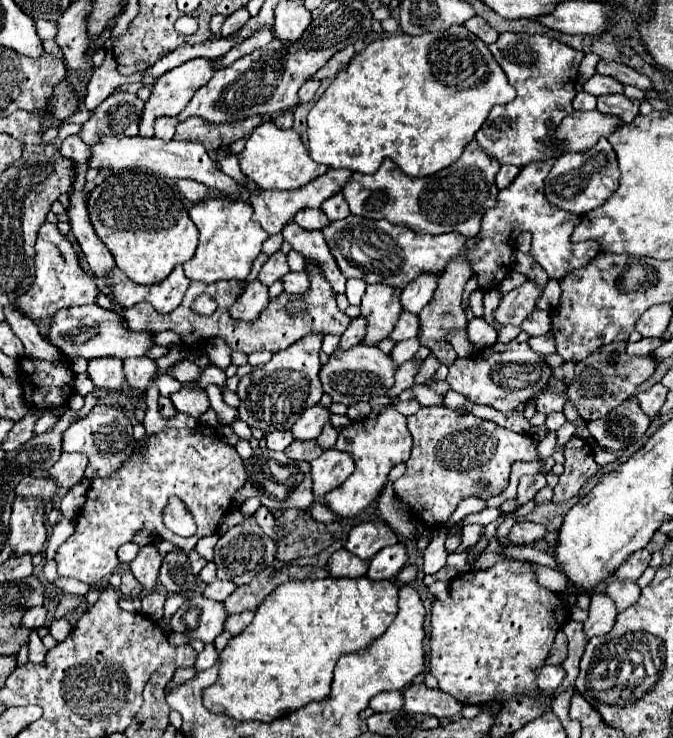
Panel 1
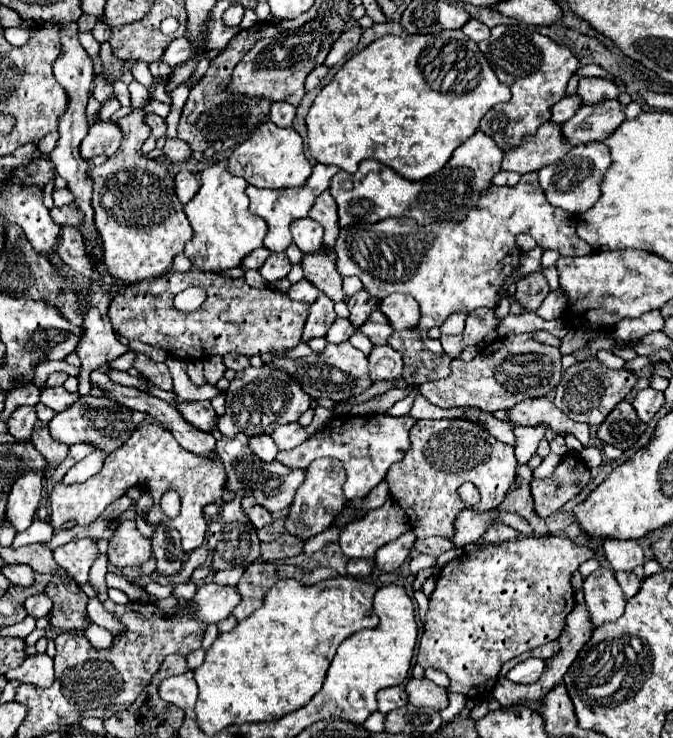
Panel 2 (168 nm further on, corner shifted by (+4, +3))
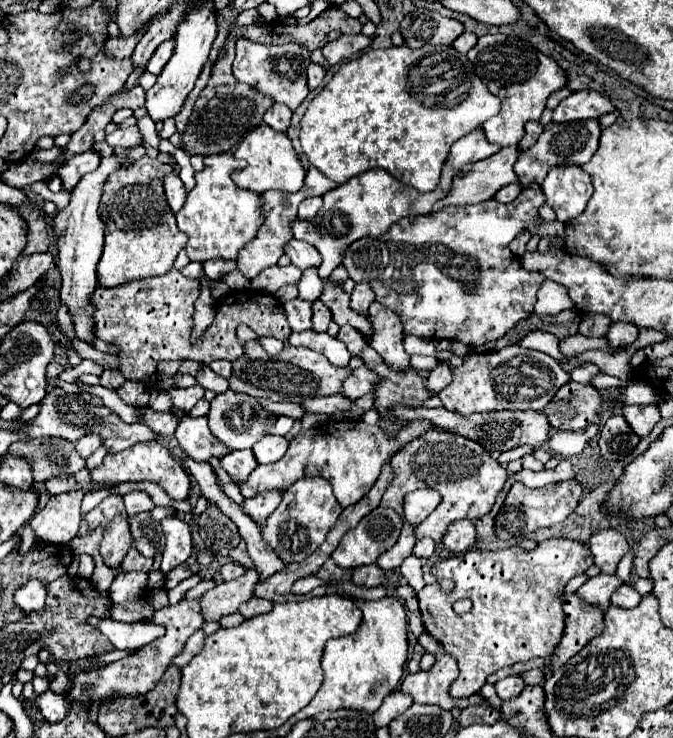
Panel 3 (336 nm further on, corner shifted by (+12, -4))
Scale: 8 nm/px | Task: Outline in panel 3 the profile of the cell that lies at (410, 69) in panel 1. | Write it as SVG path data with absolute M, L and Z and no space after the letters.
M402 44L368 50L362 56L342 64L302 116L300 142L310 164L336 184L344 184L352 176L370 168L384 168L398 182L412 186L418 192L430 192L438 186L442 164L450 146L480 128L498 112L500 98L490 94L472 70L472 62L454 50L454 46L424 44L422 48L412 50Z

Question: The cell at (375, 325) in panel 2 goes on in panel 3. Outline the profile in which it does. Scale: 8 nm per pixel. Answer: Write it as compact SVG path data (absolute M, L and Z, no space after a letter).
M342 326L338 332L338 338L348 346L350 354L360 354L368 346L368 338L352 326Z

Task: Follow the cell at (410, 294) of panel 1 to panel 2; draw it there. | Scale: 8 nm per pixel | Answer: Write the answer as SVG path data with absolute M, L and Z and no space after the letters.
M392 293L392 295L384 297L380 301L378 309L386 315L388 323L392 323L392 327L396 331L414 329L420 319L420 307L418 307L416 299L412 299L410 295L404 295L404 293Z

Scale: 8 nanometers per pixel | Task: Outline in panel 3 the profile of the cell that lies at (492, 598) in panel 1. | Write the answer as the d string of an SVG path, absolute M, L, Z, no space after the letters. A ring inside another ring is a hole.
M556 538L538 544L534 550L522 550L520 546L504 548L504 550L470 550L466 554L450 556L432 566L432 574L438 578L434 584L424 586L418 592L420 614L424 620L426 632L444 648L448 656L454 656L458 662L458 678L450 684L448 692L454 698L466 698L478 694L486 684L486 678L504 666L512 666L516 662L524 662L530 658L548 658L552 654L556 642L560 642L564 632L564 610L560 596L564 594L564 586L570 578L584 574L588 566L592 566L594 558L588 556L588 548L578 540ZM448 578L454 582L450 592L444 592L440 582ZM460 598L472 600L472 610L468 614L456 614L454 602Z

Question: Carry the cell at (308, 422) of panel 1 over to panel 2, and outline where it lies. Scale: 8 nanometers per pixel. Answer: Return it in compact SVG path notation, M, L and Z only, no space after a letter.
M288 423L288 425L280 425L274 433L272 433L272 439L276 443L276 447L280 451L284 449L294 449L298 447L300 443L304 443L310 435L310 427L302 427L300 423Z

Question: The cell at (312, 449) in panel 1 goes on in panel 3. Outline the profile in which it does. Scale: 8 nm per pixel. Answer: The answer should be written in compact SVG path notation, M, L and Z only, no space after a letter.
M341 420L328 423L328 432L300 432L296 438L290 440L288 452L284 458L280 458L274 464L260 464L244 484L238 484L240 492L246 498L252 498L256 492L262 490L288 490L296 480L310 476L310 472L316 476L316 470L320 476L324 476L332 488L334 496L340 502L342 508L356 504L378 480L382 464L392 458L394 452L398 452L408 440L424 434L430 430L428 420L414 420L408 424L406 430L398 432L394 438L388 436L384 430L378 426L368 426L362 420Z

